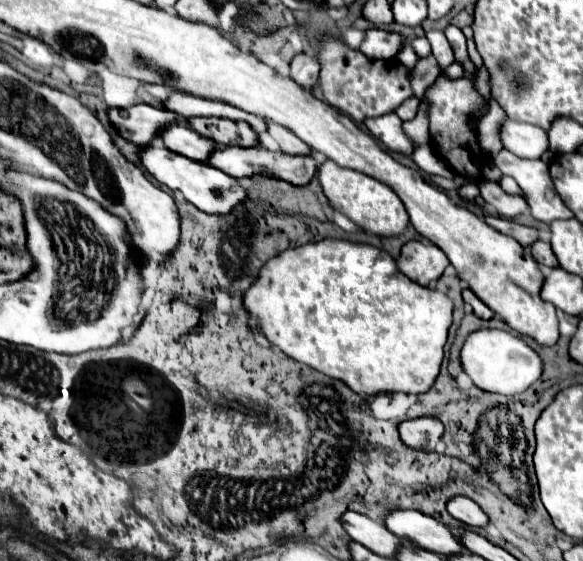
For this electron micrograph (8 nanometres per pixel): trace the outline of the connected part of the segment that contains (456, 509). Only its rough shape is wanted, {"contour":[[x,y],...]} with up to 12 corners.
{"contour":[[466,496],[450,498],[446,508],[468,526],[484,526],[488,516]]}

